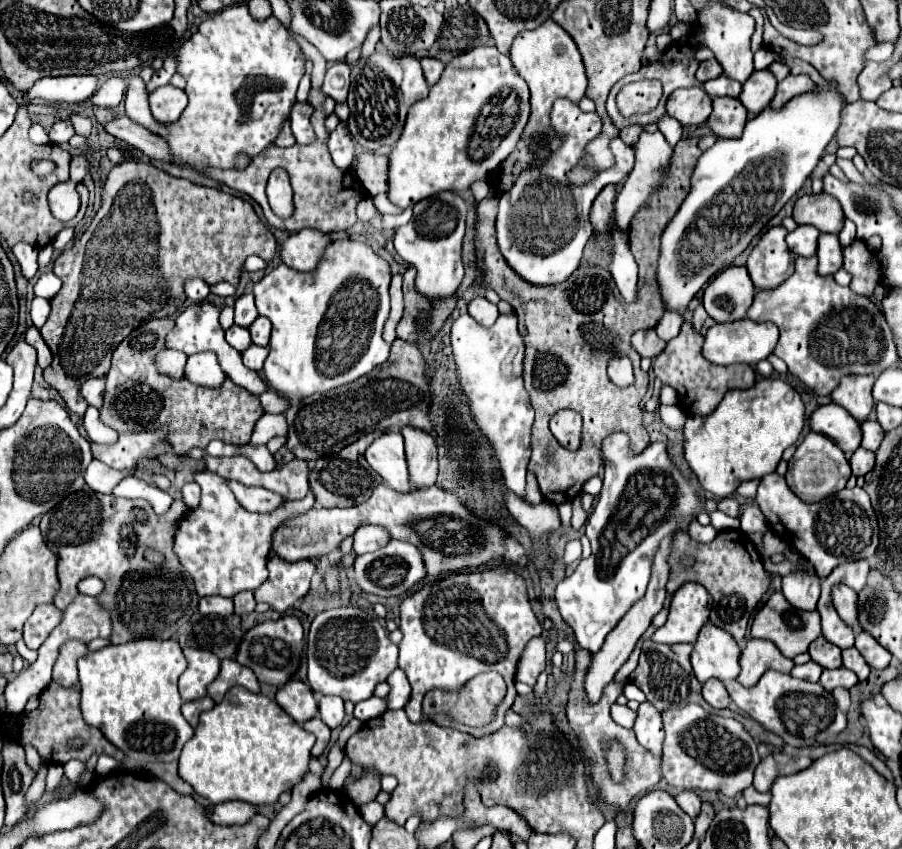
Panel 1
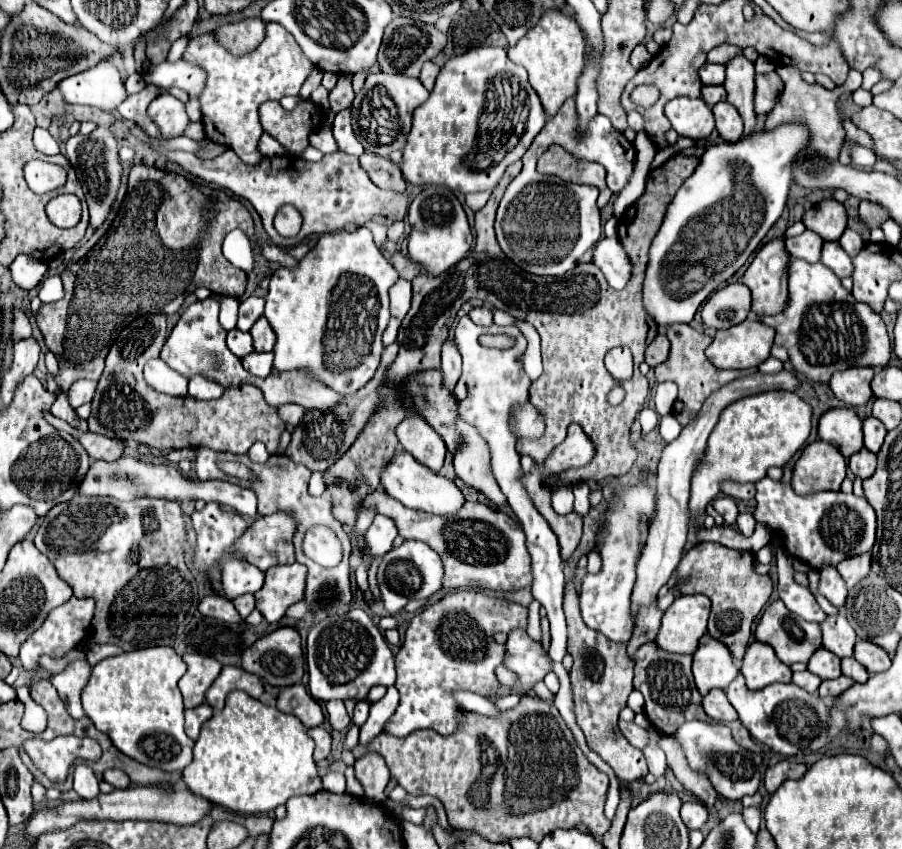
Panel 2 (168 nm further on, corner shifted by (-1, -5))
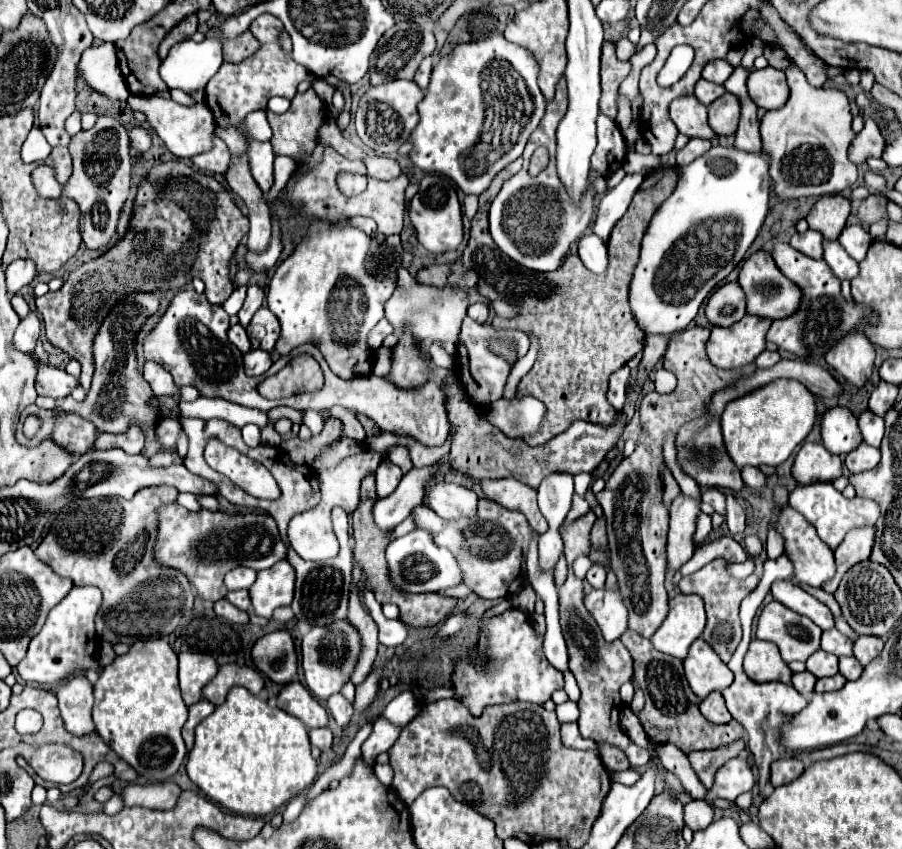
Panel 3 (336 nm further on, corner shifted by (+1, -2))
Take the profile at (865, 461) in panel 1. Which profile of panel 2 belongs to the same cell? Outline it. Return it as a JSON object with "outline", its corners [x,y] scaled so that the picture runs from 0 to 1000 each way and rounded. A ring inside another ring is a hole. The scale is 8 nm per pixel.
{"outline":[[[953,529],[951,534],[947,534],[942,538],[940,548],[949,562],[953,562],[953,564],[967,562],[967,557],[971,555],[971,536],[965,534],[962,529]]]}

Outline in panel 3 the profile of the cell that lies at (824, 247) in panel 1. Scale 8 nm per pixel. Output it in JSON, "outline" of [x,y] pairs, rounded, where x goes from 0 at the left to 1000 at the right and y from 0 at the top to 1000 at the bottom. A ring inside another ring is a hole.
{"outline":[[[914,283],[914,306],[929,330],[945,330],[951,325],[951,309],[933,294],[931,285]]]}

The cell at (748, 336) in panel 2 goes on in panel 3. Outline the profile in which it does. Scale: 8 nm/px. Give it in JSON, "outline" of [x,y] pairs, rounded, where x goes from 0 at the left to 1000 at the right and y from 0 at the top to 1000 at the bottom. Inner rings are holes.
{"outline":[[[827,370],[814,384],[792,384],[783,405],[785,422],[794,433],[812,436],[834,429],[843,415],[849,412],[849,391],[854,377]]]}

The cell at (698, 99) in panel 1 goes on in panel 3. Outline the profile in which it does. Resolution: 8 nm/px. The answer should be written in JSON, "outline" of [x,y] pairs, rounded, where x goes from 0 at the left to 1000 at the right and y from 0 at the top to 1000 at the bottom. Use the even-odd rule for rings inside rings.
{"outline":[[[772,113],[749,115],[743,122],[743,139],[749,151],[763,163],[789,165],[794,155],[785,148],[785,127],[772,118]]]}

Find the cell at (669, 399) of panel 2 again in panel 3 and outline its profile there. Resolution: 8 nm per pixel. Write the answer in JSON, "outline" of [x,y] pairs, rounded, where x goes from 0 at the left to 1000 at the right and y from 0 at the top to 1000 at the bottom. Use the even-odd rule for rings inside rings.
{"outline":[[[727,436],[725,443],[725,452],[727,452],[727,462],[732,464],[743,464],[749,457],[749,443],[743,436]]]}

